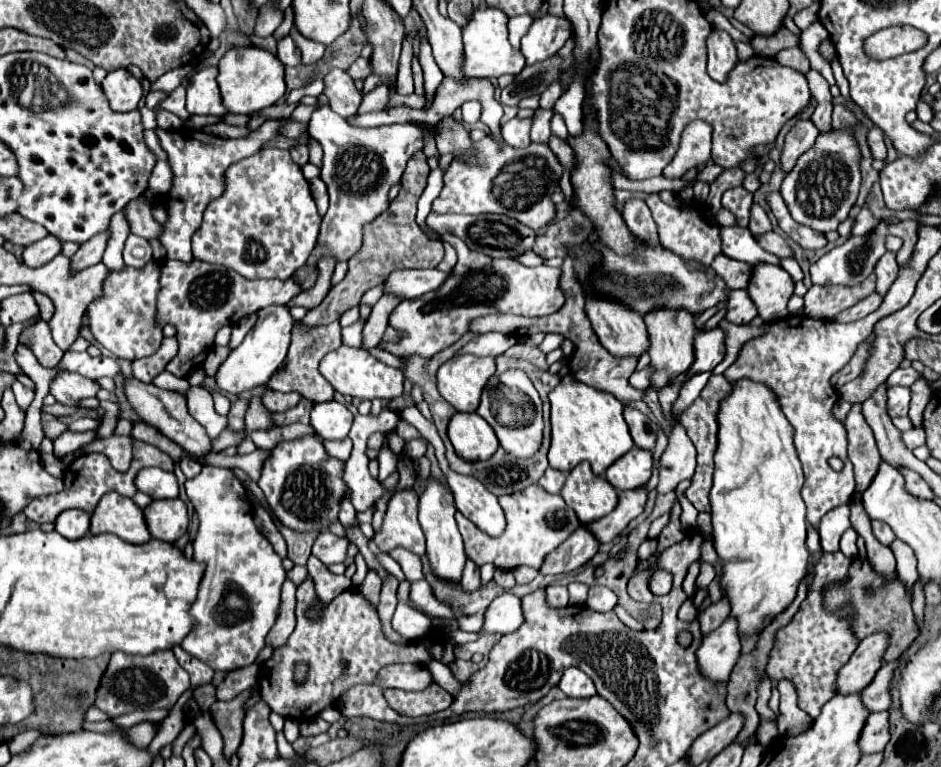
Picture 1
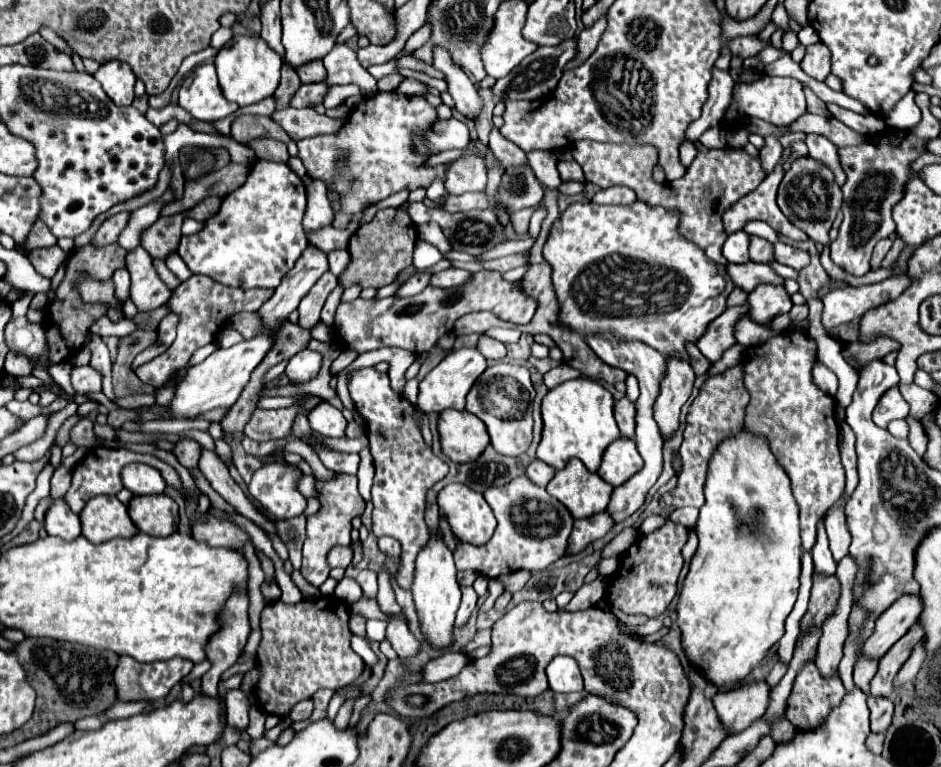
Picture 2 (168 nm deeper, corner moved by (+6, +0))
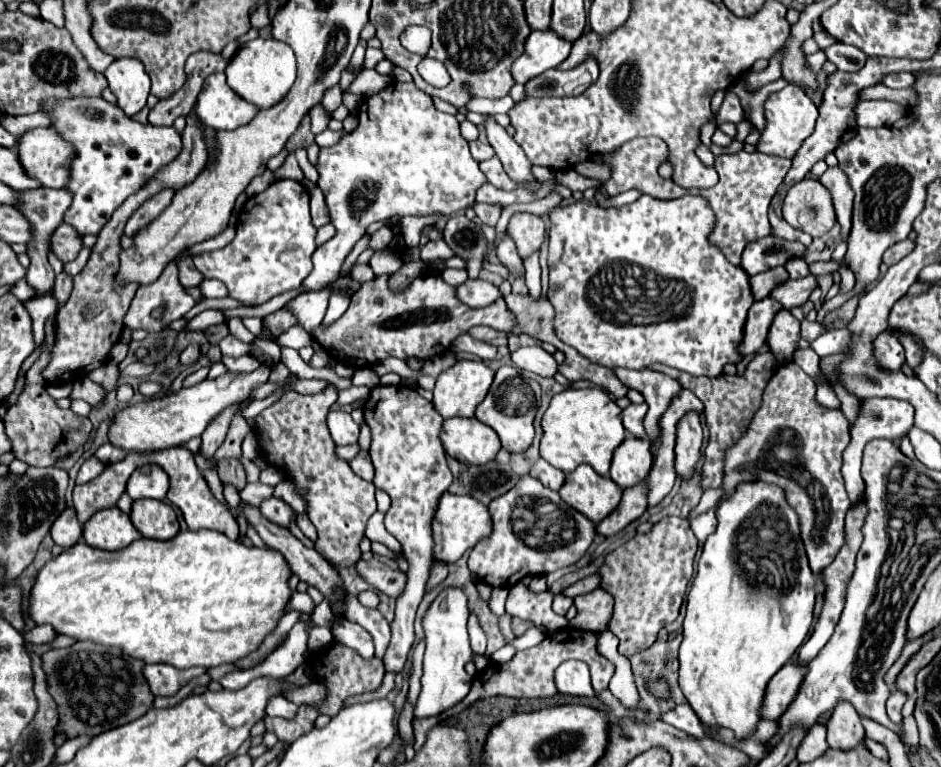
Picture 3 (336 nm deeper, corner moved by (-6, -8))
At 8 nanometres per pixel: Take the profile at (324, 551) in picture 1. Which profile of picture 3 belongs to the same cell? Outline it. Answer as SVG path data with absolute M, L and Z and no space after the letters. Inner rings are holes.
M371 559L371 561L357 561L355 563L357 573L375 589L391 595L391 597L399 597L403 587L405 587L405 573L403 571L395 571L391 567L387 567L385 563L381 563L379 559Z

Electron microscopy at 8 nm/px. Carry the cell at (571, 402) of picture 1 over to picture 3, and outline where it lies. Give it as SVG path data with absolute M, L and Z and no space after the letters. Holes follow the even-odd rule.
M599 387L561 391L553 397L549 409L543 415L541 425L541 457L563 473L571 473L573 469L577 469L577 465L587 463L599 475L607 475L613 451L627 437L625 427L621 423L621 407L611 401L607 391Z

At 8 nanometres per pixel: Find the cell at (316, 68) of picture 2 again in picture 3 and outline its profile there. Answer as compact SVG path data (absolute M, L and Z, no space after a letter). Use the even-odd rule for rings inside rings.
M335 85L333 89L329 89L329 93L325 93L325 97L323 97L323 101L321 101L321 103L323 103L323 107L325 107L327 111L331 111L331 113L333 113L333 111L343 103L343 99L341 99L341 97L343 97L343 91L341 91L341 87L339 87L339 85Z

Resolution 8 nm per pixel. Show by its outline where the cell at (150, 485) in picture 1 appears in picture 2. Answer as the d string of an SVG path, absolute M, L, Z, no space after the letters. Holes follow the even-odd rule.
M131 463L125 465L121 471L121 481L123 487L129 489L133 495L153 495L153 493L163 493L165 481L157 469L145 463Z

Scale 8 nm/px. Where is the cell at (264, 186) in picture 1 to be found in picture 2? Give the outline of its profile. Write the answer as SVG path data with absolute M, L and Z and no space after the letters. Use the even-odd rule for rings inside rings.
M257 159L247 183L223 199L219 213L207 221L203 231L181 237L177 253L191 273L207 275L223 285L277 289L307 247L301 225L305 205L305 185L289 165Z

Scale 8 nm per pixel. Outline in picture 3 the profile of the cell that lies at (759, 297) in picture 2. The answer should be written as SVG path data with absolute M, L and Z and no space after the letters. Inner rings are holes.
M781 309L781 313L777 313L777 317L773 319L767 337L767 345L771 353L777 357L777 363L787 363L793 359L797 339L799 339L799 319L795 319L789 309Z

